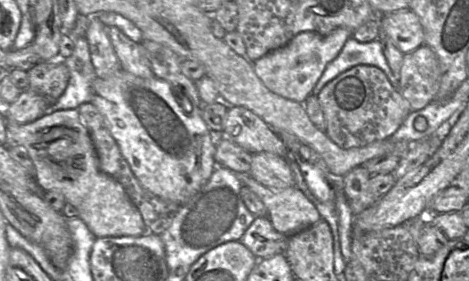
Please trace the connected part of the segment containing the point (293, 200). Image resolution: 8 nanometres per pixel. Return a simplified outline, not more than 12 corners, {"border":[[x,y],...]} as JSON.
{"border":[[235,174],[291,237],[321,219],[295,185],[271,190]]}

